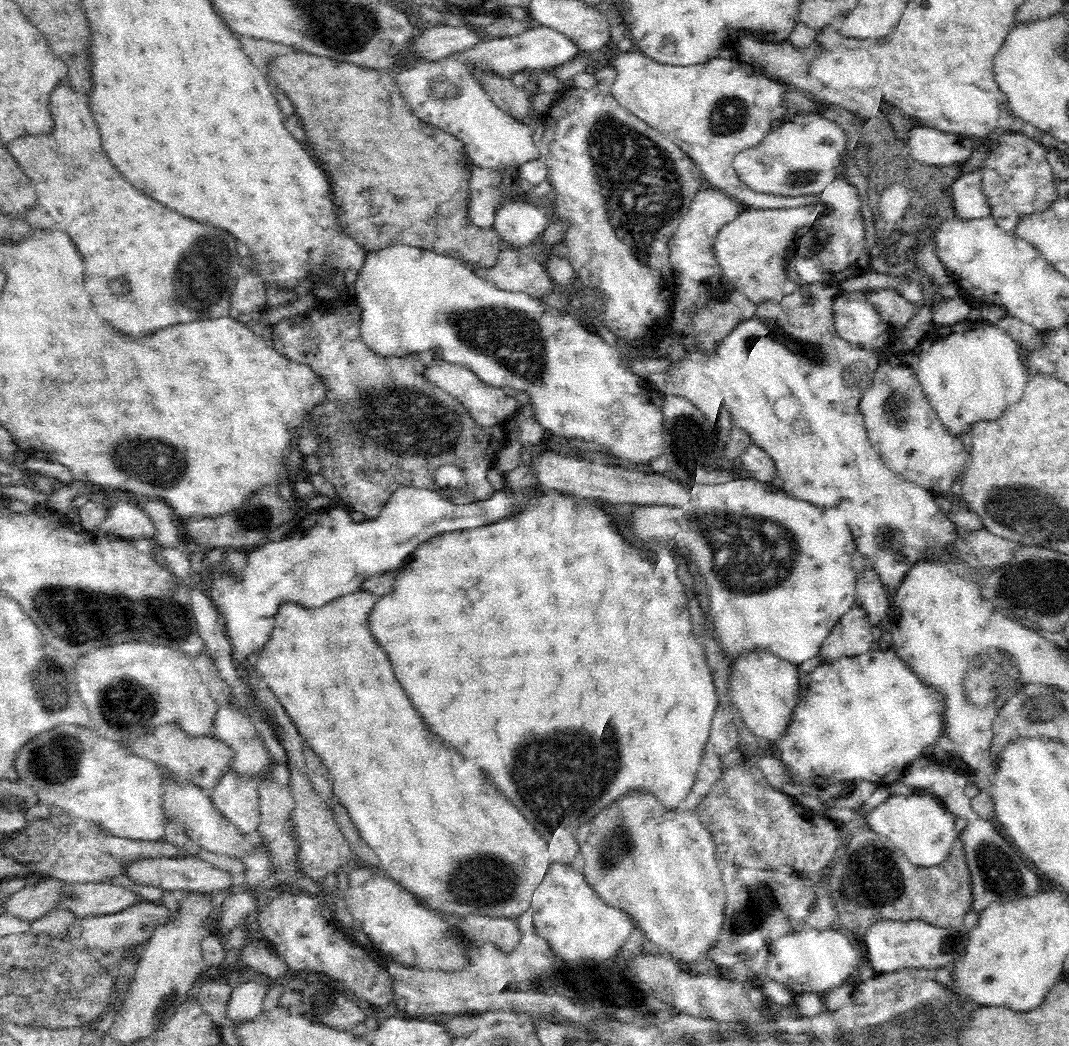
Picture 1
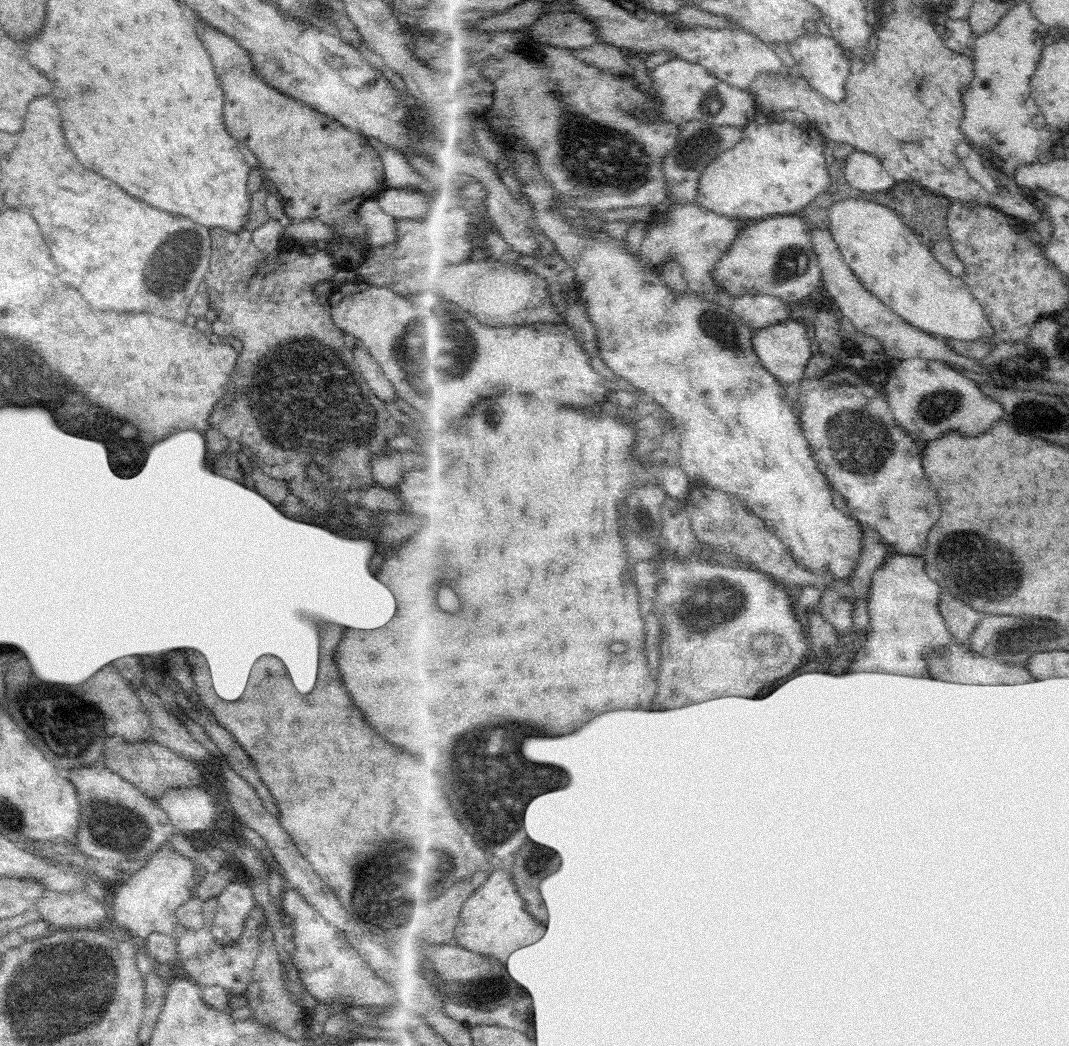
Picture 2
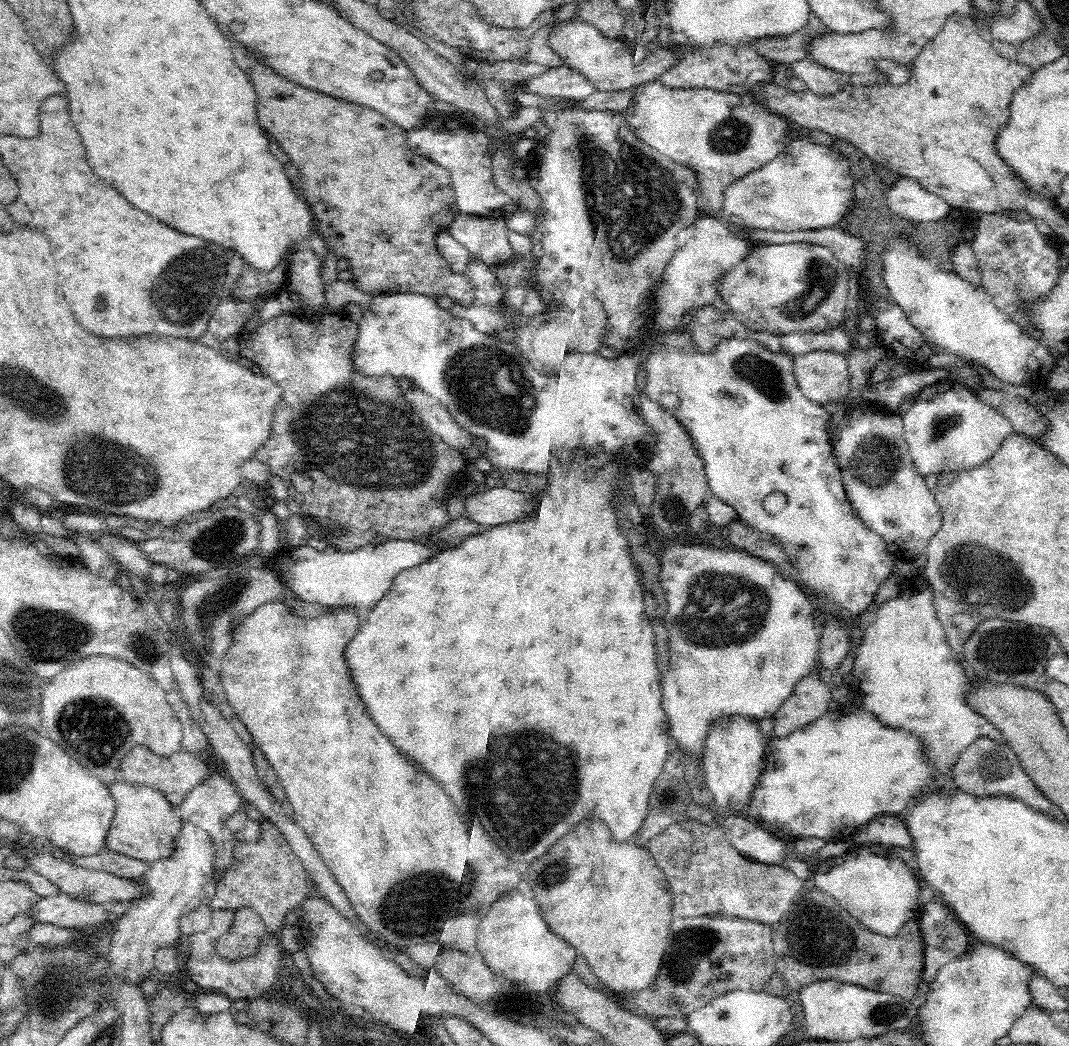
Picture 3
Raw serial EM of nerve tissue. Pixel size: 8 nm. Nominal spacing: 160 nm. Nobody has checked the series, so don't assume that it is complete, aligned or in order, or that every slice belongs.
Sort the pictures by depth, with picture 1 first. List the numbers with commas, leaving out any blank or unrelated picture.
1, 3, 2

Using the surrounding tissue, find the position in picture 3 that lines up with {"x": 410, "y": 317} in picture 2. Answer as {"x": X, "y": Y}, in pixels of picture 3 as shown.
{"x": 467, "y": 347}

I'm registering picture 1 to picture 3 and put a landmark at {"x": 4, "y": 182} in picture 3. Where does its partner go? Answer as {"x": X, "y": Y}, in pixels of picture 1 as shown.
{"x": 14, "y": 168}

